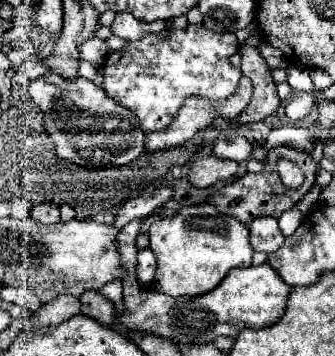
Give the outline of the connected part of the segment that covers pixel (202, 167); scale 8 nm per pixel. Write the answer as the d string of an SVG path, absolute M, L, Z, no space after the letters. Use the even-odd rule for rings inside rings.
M213 154L199 156L189 170L189 182L197 188L213 186L217 182L229 180L231 176L237 174L237 170L239 170L239 164L235 160L217 158Z

